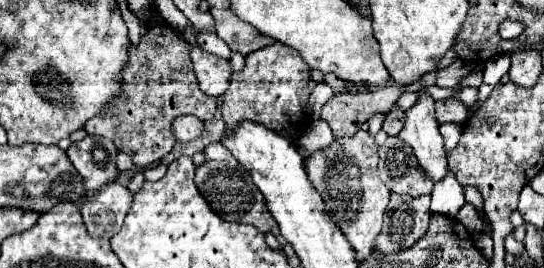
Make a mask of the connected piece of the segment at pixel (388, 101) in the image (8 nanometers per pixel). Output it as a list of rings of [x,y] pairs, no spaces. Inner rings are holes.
[[[433,71],[424,75],[416,83],[412,85],[406,85],[406,87],[396,87],[396,85],[390,85],[390,87],[380,87],[376,91],[366,91],[366,93],[340,93],[340,95],[334,95],[324,107],[322,107],[322,113],[320,113],[320,119],[324,119],[332,133],[334,133],[334,139],[340,141],[340,139],[348,139],[352,135],[356,135],[360,131],[360,125],[366,123],[372,115],[378,115],[378,113],[386,113],[394,107],[394,103],[400,99],[400,95],[404,93],[416,93],[420,87],[436,85],[437,72]]]

